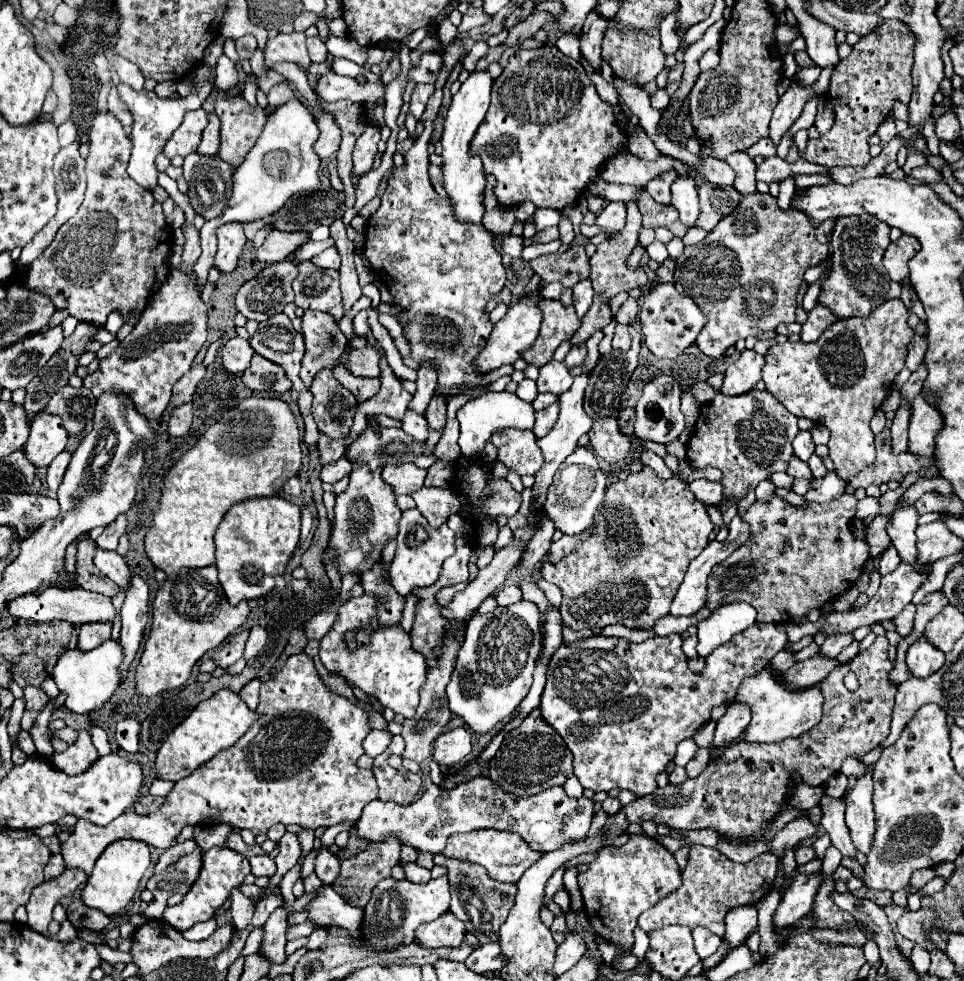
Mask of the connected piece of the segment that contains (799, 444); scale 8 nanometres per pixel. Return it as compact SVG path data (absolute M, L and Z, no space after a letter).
M802 430L802 432L798 432L798 436L794 438L794 442L792 442L792 446L794 446L794 454L800 458L800 460L808 460L812 454L814 454L814 440L812 440L812 434L808 432L808 430Z

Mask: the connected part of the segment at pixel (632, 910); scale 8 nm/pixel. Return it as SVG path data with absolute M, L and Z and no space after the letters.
M630 834L628 842L620 848L602 848L596 858L588 864L586 872L578 872L578 884L584 898L584 910L588 920L592 920L594 932L620 948L616 960L632 954L634 928L638 916L666 898L682 884L682 872L676 858L654 838Z

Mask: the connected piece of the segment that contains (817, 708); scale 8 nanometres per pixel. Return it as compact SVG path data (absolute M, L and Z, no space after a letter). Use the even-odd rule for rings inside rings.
M768 666L762 672L746 676L740 686L740 692L736 694L736 698L732 702L748 704L748 708L752 712L752 720L742 734L742 738L746 742L776 744L786 738L796 738L796 736L812 730L822 718L824 696L822 696L820 686L810 686L810 688L802 688L802 690L788 688L784 684L784 680Z

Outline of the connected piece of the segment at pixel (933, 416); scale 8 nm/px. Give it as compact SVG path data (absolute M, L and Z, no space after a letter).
M920 394L912 402L912 418L908 428L908 450L920 456L920 468L934 456L934 438L942 428L942 416L934 404Z

